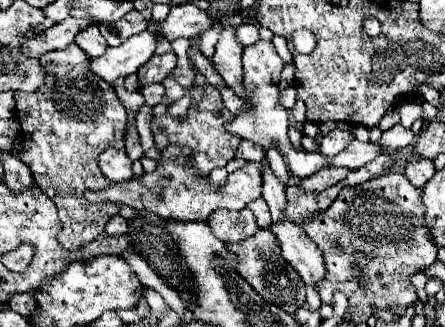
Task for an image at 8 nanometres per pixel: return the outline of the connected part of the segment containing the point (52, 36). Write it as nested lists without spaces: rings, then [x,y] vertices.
[[[68,16],[64,22],[52,26],[50,30],[46,30],[40,38],[28,40],[22,50],[28,52],[34,58],[40,58],[42,54],[46,54],[50,50],[64,50],[64,48],[68,48],[74,42],[74,38],[76,38],[76,34],[80,30],[84,30],[84,28],[88,28],[92,24],[100,26],[100,22],[96,22],[92,18],[74,18],[74,16]]]

